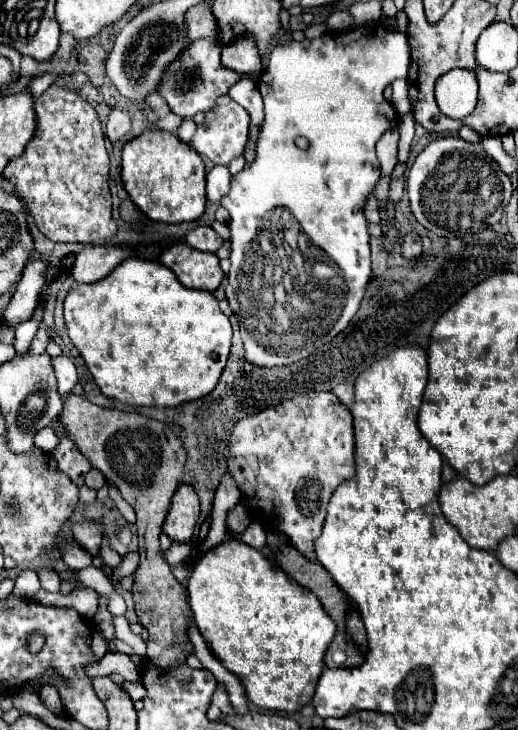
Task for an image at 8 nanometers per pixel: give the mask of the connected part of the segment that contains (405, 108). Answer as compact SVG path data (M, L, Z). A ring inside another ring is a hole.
M397 79L393 85L393 107L397 109L399 115L405 115L411 111L411 103L409 103L409 97L407 97L407 79Z

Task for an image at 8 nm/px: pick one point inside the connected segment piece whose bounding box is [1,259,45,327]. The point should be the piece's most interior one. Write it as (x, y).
(27, 291)

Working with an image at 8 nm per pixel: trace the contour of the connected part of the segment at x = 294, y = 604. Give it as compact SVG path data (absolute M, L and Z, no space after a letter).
M227 539L197 559L187 581L187 593L195 625L221 665L241 679L249 701L261 709L285 713L299 711L311 701L317 679L325 669L325 651L335 639L335 621L329 619L321 601L309 589L295 583L259 549Z

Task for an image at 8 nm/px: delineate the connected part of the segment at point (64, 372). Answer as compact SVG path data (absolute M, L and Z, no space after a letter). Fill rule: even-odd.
M73 365L55 367L55 377L57 377L57 385L59 385L61 395L69 395L73 391L73 387L77 385L77 371Z

